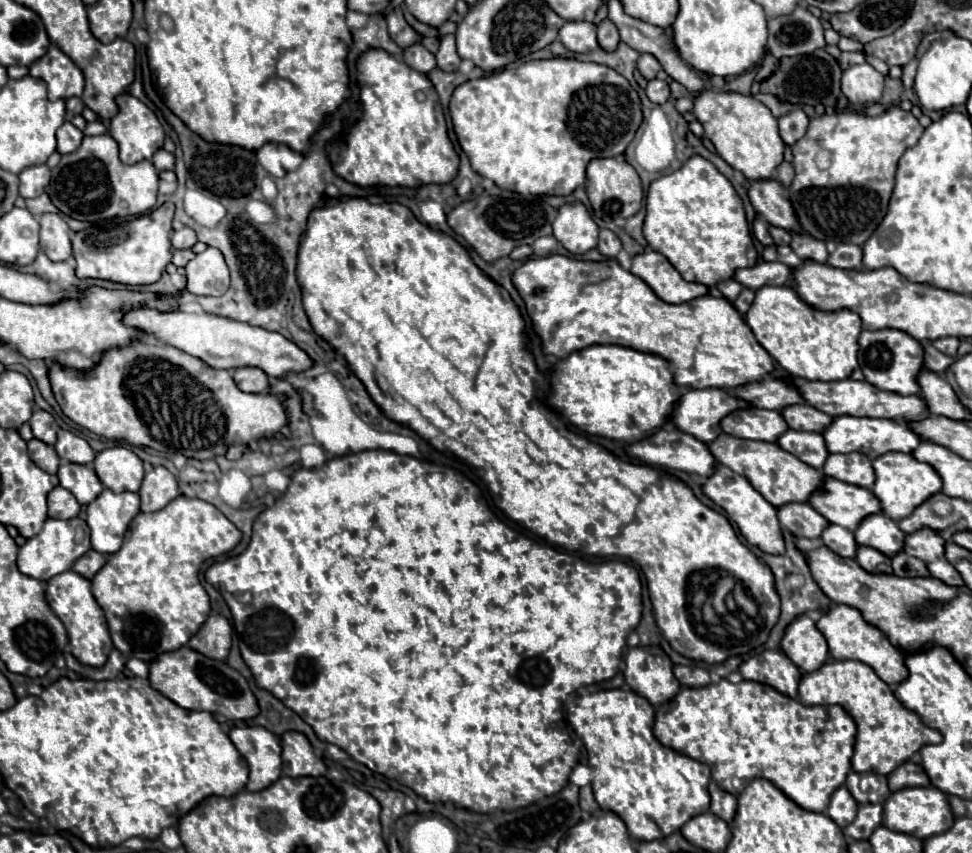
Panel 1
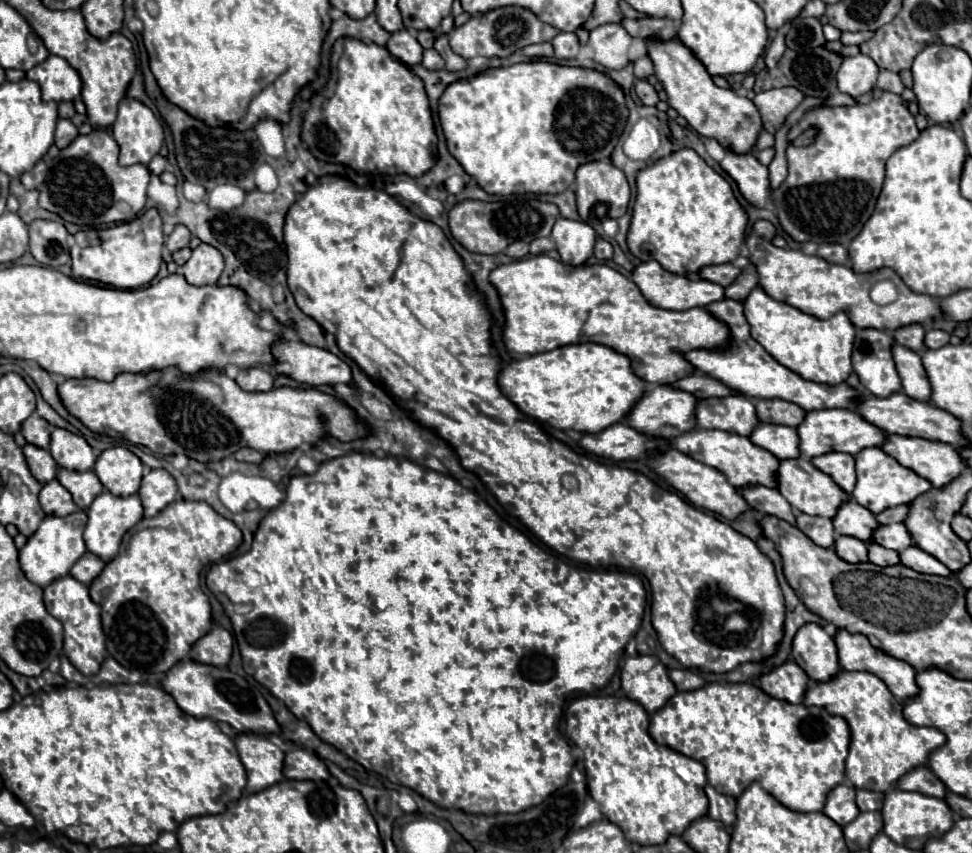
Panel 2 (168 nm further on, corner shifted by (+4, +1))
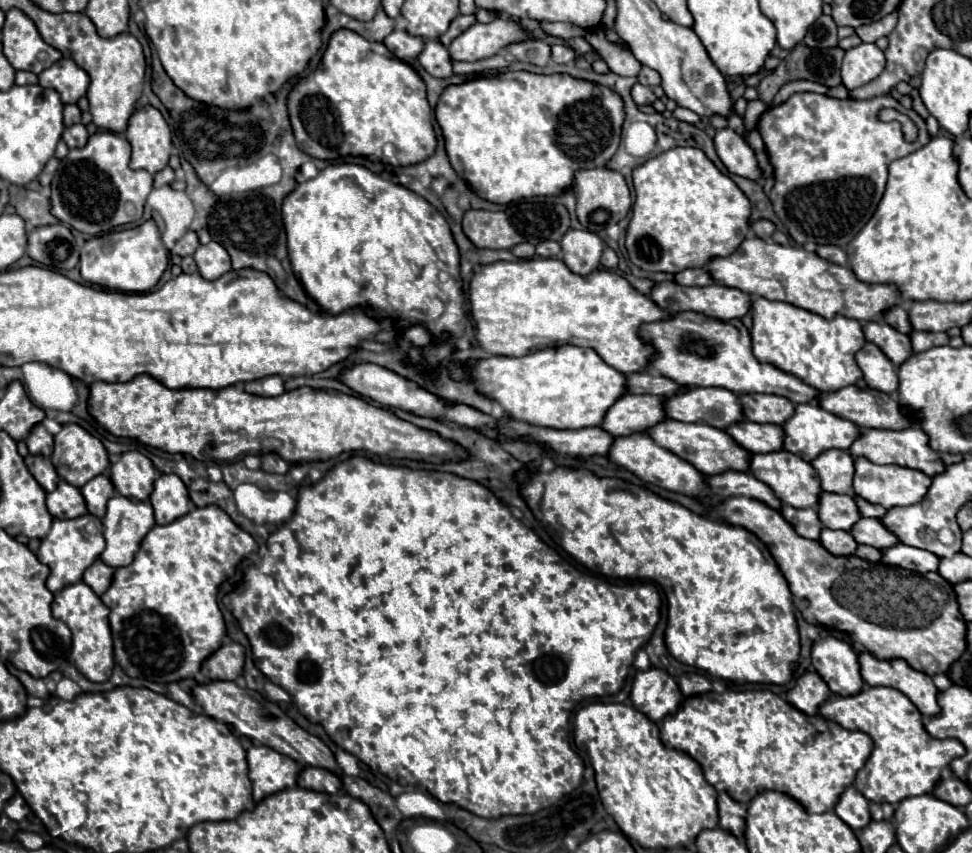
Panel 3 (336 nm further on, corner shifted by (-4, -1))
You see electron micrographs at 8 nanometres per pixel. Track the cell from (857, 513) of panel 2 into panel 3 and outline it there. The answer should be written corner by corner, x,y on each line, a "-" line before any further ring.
826,491
820,495
818,515
828,529
842,529
842,531
850,531
854,521
862,517
858,513
858,505
854,505
852,495
836,495

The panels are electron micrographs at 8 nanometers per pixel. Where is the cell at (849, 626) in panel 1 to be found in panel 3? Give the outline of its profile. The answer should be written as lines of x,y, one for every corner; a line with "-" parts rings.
868,651
858,655
858,665
860,665
860,675
868,685
894,687
902,691
924,717
938,715
940,711
936,701
938,689
932,683
930,675
912,669
910,665
906,665
906,661
876,659

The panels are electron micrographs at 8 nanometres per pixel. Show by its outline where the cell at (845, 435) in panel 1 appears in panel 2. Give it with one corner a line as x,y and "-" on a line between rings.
850,409
808,411
804,421
796,427
796,433
800,437
800,453
808,459
830,451
856,455
866,447
878,447
878,443
882,443
882,435
886,435
884,431
878,431
878,427
870,427
870,423
862,423
862,419
858,419
858,413

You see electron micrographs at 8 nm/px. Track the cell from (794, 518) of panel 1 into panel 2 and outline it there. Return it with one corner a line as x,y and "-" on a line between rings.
750,485
750,487
740,487
740,495
746,499
746,503
756,509
758,513
768,513
778,519
784,519
788,523
794,523
796,511
786,503
786,499
780,495
778,489
772,487
762,487
762,485

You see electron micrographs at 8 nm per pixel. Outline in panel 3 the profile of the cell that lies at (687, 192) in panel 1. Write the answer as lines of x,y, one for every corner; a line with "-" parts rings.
674,147
636,167
634,191
636,201
626,231
626,251
630,261
648,273
680,273
690,267
706,267
710,257
726,257
726,253
738,249
750,231
752,205
748,197
728,175
716,169
704,151
696,147

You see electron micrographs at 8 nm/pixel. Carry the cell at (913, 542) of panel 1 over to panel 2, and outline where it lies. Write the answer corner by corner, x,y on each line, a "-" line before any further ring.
890,523
890,525
878,525
872,533
872,543
878,543
886,549
900,551
902,547
910,547
910,535
906,535
906,527
902,523

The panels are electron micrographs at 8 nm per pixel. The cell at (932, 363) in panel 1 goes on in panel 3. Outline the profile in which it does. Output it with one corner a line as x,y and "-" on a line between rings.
900,303
900,305
896,305
896,307
892,307
892,309
888,309
886,313
884,313
884,321
890,325
890,327
894,327
896,331
900,331
900,333
906,333
906,335
910,335
914,329
910,329
910,317
906,317
906,307

